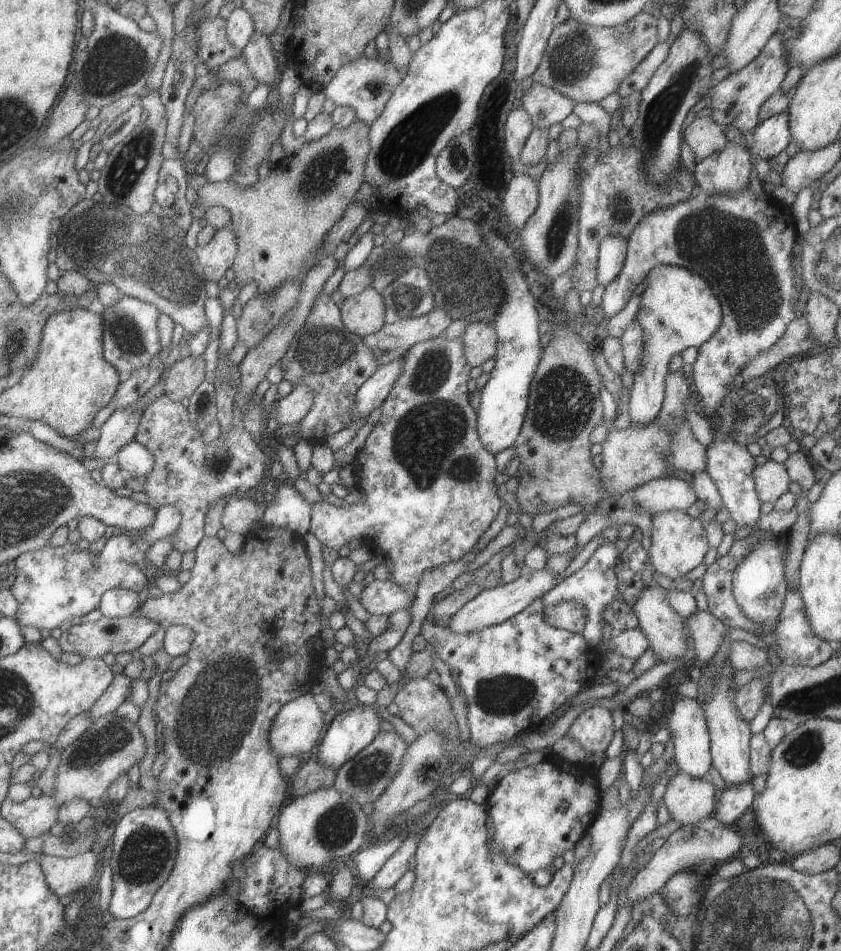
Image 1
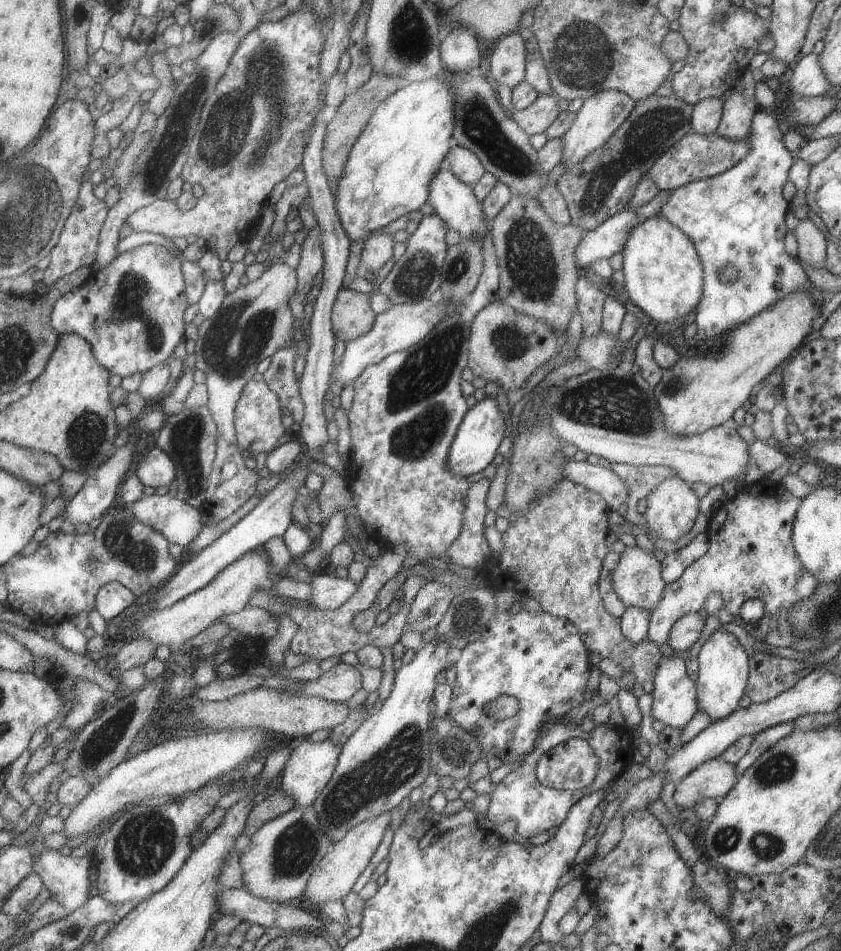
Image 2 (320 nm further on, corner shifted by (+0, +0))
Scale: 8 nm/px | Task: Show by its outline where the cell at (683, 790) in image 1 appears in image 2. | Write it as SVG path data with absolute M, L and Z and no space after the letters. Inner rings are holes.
M719 756L702 762L696 766L688 775L683 777L676 783L676 787L672 796L672 801L677 808L692 807L701 799L722 798L731 790L731 787L737 782L739 776L736 775L736 768L734 764L725 762Z

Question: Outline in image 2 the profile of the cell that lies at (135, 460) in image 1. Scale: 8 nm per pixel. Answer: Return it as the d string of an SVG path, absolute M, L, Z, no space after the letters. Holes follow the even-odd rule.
M154 447L149 450L137 464L135 474L144 486L156 488L158 486L168 486L175 479L175 467L173 461L164 450Z

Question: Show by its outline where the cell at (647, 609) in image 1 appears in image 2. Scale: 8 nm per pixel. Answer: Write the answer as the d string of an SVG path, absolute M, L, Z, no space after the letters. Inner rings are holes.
M625 545L611 573L613 590L625 606L641 607L651 612L661 598L663 587L666 585L661 572L662 566L652 553L637 545Z

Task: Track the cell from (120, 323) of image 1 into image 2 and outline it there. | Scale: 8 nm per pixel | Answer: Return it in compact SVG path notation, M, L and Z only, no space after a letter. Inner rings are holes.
M146 243L117 254L107 266L94 271L81 286L62 294L50 312L51 328L59 335L75 333L91 349L92 357L111 375L123 378L127 374L144 373L167 361L173 348L184 336L183 310L187 308L183 273L179 260L167 248Z

